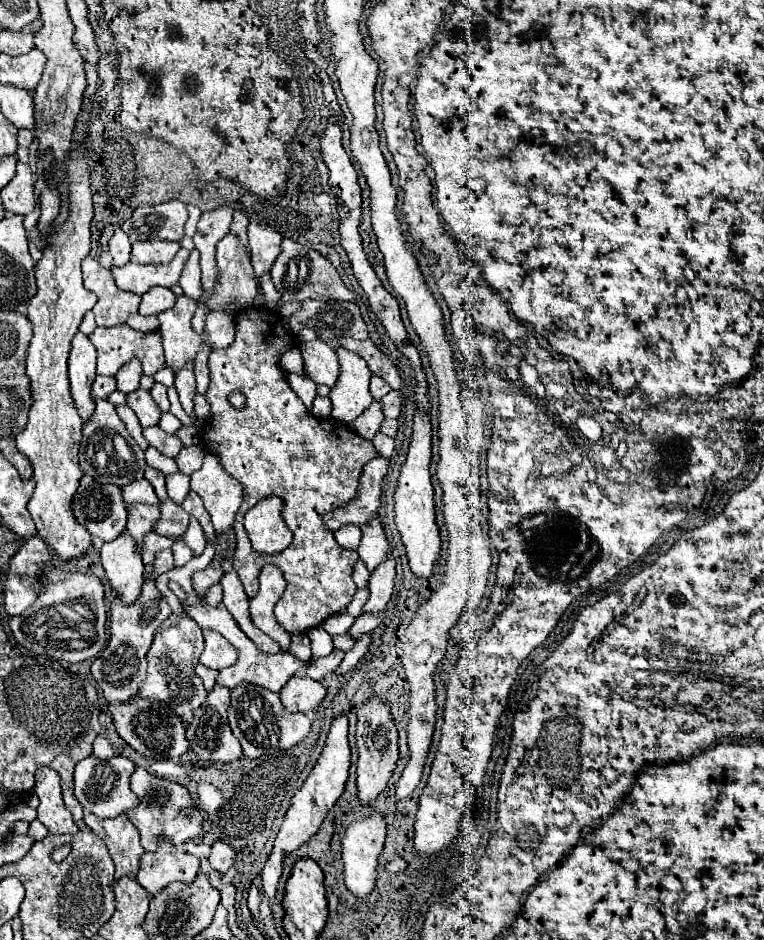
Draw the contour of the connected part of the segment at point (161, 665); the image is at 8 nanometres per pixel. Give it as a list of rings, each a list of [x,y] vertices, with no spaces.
[[[170,615],[170,619],[158,627],[154,643],[146,653],[148,675],[140,685],[140,695],[156,701],[166,701],[170,707],[174,707],[180,719],[184,719],[184,725],[188,725],[192,719],[192,707],[200,707],[200,703],[204,703],[208,695],[202,685],[202,679],[194,673],[202,649],[204,649],[202,629],[190,617]]]

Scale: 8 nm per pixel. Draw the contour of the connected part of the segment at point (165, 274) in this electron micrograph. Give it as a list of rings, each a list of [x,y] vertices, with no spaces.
[[[180,249],[176,257],[166,265],[140,265],[140,263],[126,263],[124,267],[114,267],[112,275],[116,285],[124,291],[132,291],[136,295],[144,295],[150,287],[172,287],[180,279],[180,271],[188,261],[190,251]]]

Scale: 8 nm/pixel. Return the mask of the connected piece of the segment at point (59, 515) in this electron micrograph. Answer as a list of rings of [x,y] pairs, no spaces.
[[[76,147],[68,157],[68,219],[62,223],[58,233],[48,237],[48,243],[42,249],[42,259],[34,267],[38,291],[28,305],[28,319],[32,321],[34,337],[26,355],[26,359],[36,359],[26,363],[34,403],[28,413],[26,429],[16,437],[16,445],[20,453],[30,459],[36,479],[36,489],[28,503],[28,511],[36,523],[38,537],[64,563],[74,557],[82,557],[92,549],[92,535],[82,523],[76,521],[70,507],[84,473],[78,465],[82,419],[76,411],[68,383],[68,353],[72,347],[72,337],[78,333],[84,313],[96,303],[96,295],[82,285],[80,271],[82,259],[90,253],[90,221],[94,215],[90,193],[92,171],[92,157]]]

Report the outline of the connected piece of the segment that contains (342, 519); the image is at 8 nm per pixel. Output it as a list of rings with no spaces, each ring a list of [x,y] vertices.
[[[374,457],[372,461],[366,463],[362,477],[360,477],[356,501],[348,501],[348,507],[340,507],[338,511],[328,513],[324,517],[324,523],[332,533],[344,525],[362,527],[378,515],[380,489],[382,489],[382,479],[384,479],[386,471],[388,471],[386,457]]]

